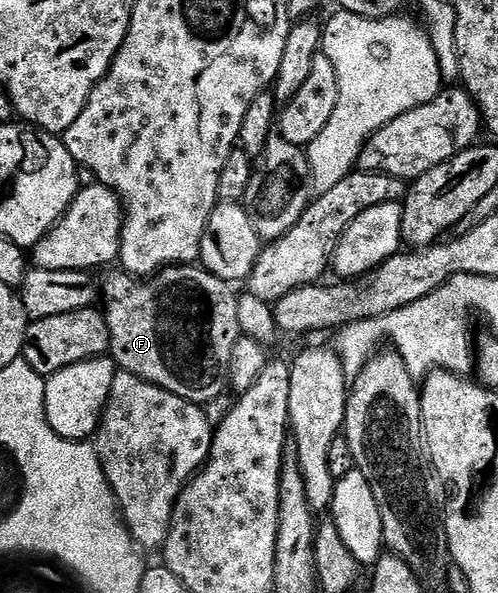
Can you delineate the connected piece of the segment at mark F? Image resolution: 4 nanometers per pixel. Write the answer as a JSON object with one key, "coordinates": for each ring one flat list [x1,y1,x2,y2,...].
{"coordinates":[[201,265,164,267,158,274,146,278,115,269,100,283,100,310,110,330,109,354,115,364,152,385,168,389,168,393,176,393,176,397,203,405,210,405,213,399,221,397,222,390,227,390,232,349,240,337,237,304,235,288]]}

